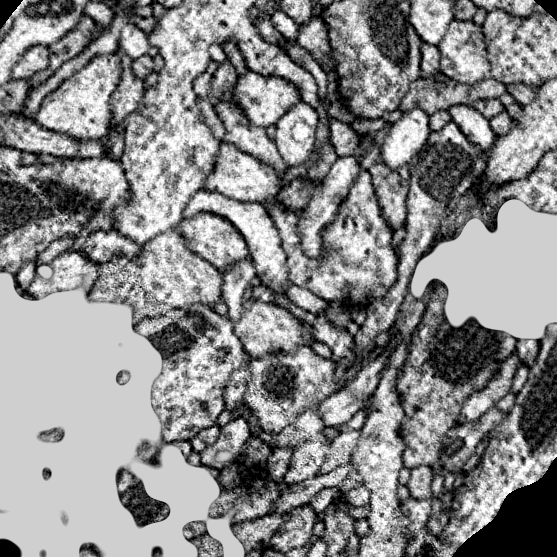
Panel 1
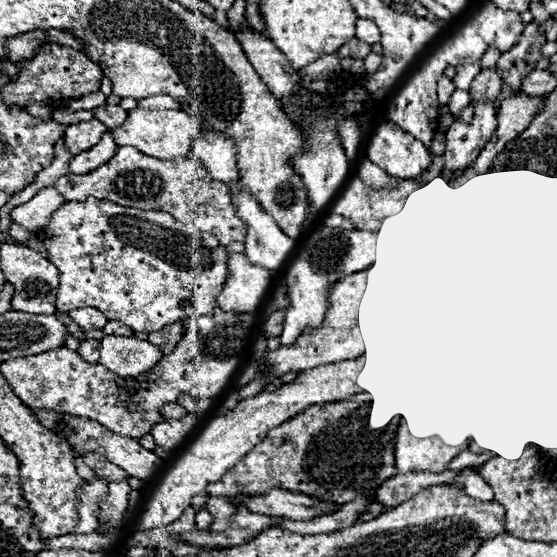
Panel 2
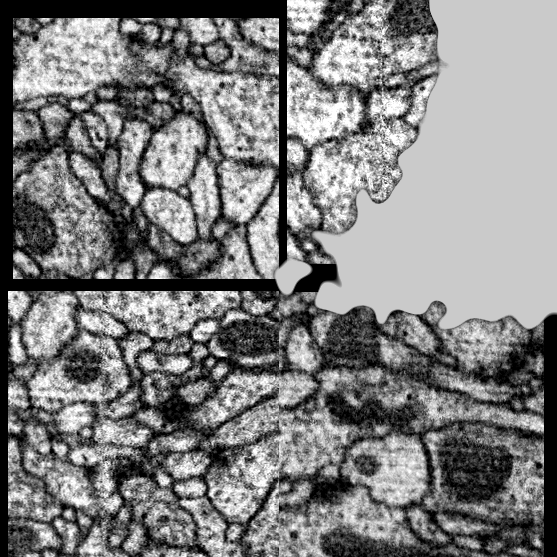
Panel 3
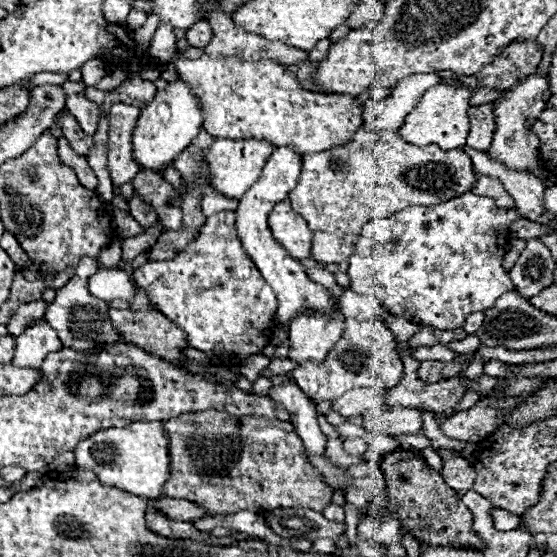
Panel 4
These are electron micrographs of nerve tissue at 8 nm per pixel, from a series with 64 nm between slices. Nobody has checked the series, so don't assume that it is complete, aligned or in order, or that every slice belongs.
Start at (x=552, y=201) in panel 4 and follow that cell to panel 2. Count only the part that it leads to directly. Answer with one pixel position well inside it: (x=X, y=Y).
(x=140, y=267)

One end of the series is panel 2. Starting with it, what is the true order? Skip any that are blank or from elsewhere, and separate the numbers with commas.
2, 1, 3, 4

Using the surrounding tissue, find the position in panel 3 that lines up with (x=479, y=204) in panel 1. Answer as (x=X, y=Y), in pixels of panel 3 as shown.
(x=354, y=392)

